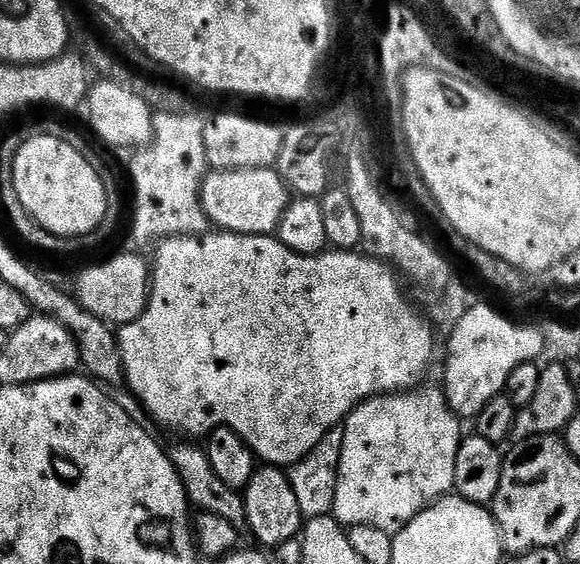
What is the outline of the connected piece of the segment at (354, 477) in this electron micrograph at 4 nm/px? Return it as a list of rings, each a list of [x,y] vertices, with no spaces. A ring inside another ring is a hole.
[[[423,383],[409,391],[387,393],[362,401],[346,416],[342,425],[343,451],[340,453],[339,481],[332,516],[343,527],[367,525],[380,527],[391,535],[403,527],[427,505],[447,496],[456,479],[456,455],[464,436],[463,422],[450,410],[445,392],[429,383]]]

